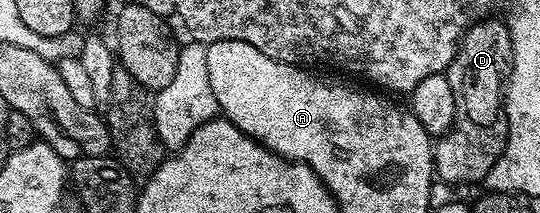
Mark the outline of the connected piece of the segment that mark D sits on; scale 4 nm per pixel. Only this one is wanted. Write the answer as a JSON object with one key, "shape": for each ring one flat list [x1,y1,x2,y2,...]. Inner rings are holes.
{"shape":[[498,17,474,23,458,43,458,52,444,74,456,97,456,117,445,135,433,144,434,173,446,183,478,183,504,153,508,125,504,106,504,84,514,63,510,28]]}

